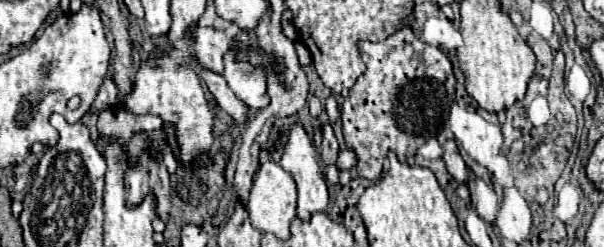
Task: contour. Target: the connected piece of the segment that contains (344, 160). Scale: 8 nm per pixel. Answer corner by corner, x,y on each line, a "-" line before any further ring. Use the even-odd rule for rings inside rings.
351,150
339,152
339,158
337,158
335,166
339,168
339,172
341,172
341,170
351,170
351,168
355,166
355,154
353,154

